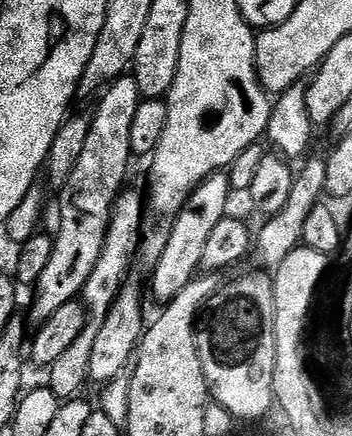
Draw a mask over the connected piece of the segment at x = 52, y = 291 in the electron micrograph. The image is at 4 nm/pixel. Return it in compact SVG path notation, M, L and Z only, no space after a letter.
M133 77L116 79L98 96L99 108L90 116L89 137L85 149L78 158L73 173L69 174L59 199L59 235L54 236L52 257L33 286L36 299L31 307L30 322L42 325L61 309L61 305L74 303L83 294L85 281L93 273L93 265L101 255L101 249L107 240L107 229L115 202L125 190L123 183L127 179L127 170L131 167L133 156L129 137L133 130L133 117L137 114L137 105L143 102L137 81Z

